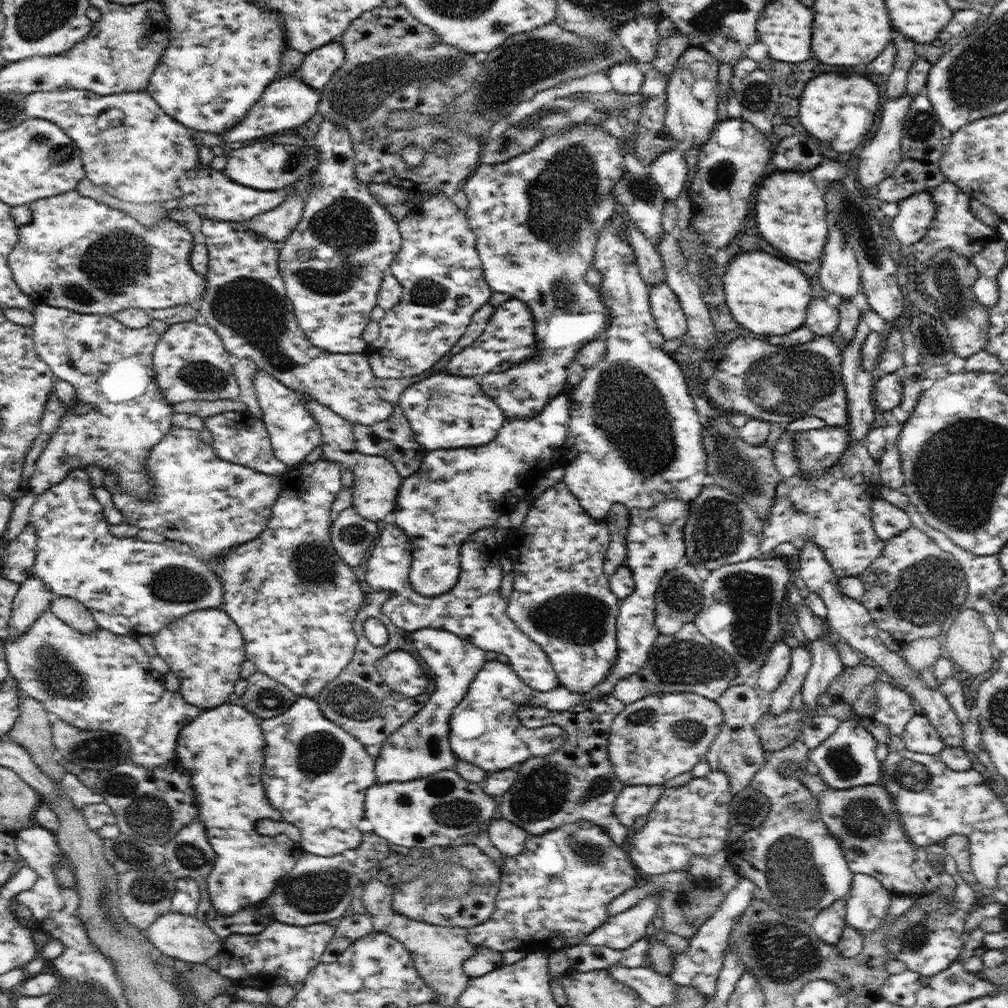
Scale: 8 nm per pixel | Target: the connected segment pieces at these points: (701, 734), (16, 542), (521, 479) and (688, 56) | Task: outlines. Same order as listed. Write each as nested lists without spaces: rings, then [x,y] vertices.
[[[693,692],[650,694],[644,698],[641,698],[640,700],[637,700],[636,702],[627,704],[625,709],[622,710],[620,714],[616,715],[616,718],[611,724],[610,730],[608,732],[609,739],[606,750],[608,750],[608,758],[610,758],[610,764],[612,764],[612,768],[614,768],[614,774],[616,774],[616,778],[618,778],[618,780],[620,780],[624,786],[664,785],[667,780],[670,780],[680,774],[690,772],[700,761],[707,760],[708,750],[710,750],[712,742],[720,732],[722,723],[723,714],[718,701],[706,698],[701,694],[696,694]]]
[[[28,523],[18,537],[9,542],[3,556],[3,575],[12,582],[20,584],[33,574],[37,553],[38,534],[35,526]]]
[[[562,392],[562,394],[558,394],[558,397],[554,398],[554,400],[550,400],[550,402],[546,404],[546,408],[544,408],[540,414],[537,414],[534,420],[530,417],[507,417],[507,419],[503,422],[502,428],[494,437],[494,440],[483,444],[482,446],[427,451],[420,463],[420,466],[418,467],[418,470],[415,470],[414,474],[411,474],[408,478],[403,479],[403,483],[401,484],[398,493],[398,498],[396,499],[396,507],[391,513],[390,519],[399,526],[399,529],[404,531],[406,538],[410,540],[410,546],[412,546],[412,562],[409,572],[409,581],[416,592],[419,592],[423,596],[439,596],[440,594],[444,594],[454,588],[454,585],[459,580],[459,574],[461,571],[460,547],[462,547],[462,544],[464,544],[466,538],[468,538],[470,534],[474,534],[474,532],[481,528],[494,526],[500,516],[504,516],[505,513],[512,512],[512,510],[516,508],[516,504],[518,504],[522,498],[531,494],[531,490],[536,485],[537,480],[552,468],[550,460],[552,460],[554,450],[560,449],[565,444],[566,437],[569,434],[569,411],[568,398]]]
[[[688,47],[685,53],[682,54],[680,60],[674,69],[674,72],[669,76],[667,82],[667,91],[665,92],[667,96],[667,111],[665,114],[665,125],[669,130],[669,133],[678,141],[678,147],[681,148],[683,152],[688,147],[696,149],[698,152],[702,145],[711,138],[711,134],[715,130],[716,123],[719,121],[718,118],[718,88],[713,88],[710,95],[705,100],[698,100],[692,94],[692,86],[696,82],[697,78],[692,76],[690,72],[690,66],[694,62],[700,62],[700,60],[708,60],[710,66],[712,66],[712,74],[710,76],[704,76],[704,79],[712,79],[717,76],[717,70],[719,69],[719,63],[716,61],[711,54],[708,54],[706,50],[700,47]]]

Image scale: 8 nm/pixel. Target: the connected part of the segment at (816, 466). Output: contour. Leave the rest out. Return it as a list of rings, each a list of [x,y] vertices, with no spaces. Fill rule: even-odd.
[[[824,425],[819,429],[794,432],[797,443],[795,455],[804,479],[820,478],[849,446],[850,431],[844,427]]]

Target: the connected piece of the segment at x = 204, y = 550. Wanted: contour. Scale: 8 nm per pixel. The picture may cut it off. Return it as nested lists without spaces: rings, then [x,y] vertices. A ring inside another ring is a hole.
[[[173,426],[168,434],[150,451],[145,469],[153,476],[155,496],[151,500],[140,500],[135,494],[127,492],[117,483],[115,472],[106,472],[104,487],[111,492],[116,508],[124,515],[122,523],[137,526],[138,529],[150,528],[170,541],[179,541],[190,545],[193,554],[209,564],[217,561],[235,546],[257,540],[266,528],[272,516],[273,504],[282,490],[282,477],[264,474],[238,463],[222,460],[213,449],[213,445],[200,437],[200,426]]]

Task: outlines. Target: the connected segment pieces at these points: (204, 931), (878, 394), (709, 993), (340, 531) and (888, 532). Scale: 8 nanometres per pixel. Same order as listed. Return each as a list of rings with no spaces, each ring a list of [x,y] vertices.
[[[168,911],[159,916],[147,929],[150,942],[167,957],[172,957],[184,962],[206,964],[210,958],[219,954],[221,940],[214,931],[199,918],[181,912]]]
[[[901,371],[885,373],[874,380],[873,399],[878,413],[891,412],[901,404],[903,396],[903,378]]]
[[[740,877],[738,884],[730,890],[722,901],[720,908],[689,938],[688,948],[680,956],[673,954],[673,967],[668,974],[672,982],[680,986],[694,987],[706,998],[711,999],[716,992],[717,978],[723,967],[723,958],[728,949],[730,933],[737,918],[746,910],[756,893],[756,885],[752,881]]]
[[[354,506],[342,510],[332,521],[330,542],[338,555],[352,568],[370,552],[379,538],[378,524],[364,518]]]
[[[882,498],[874,501],[871,517],[874,530],[882,542],[894,538],[911,525],[911,518],[904,510]]]

